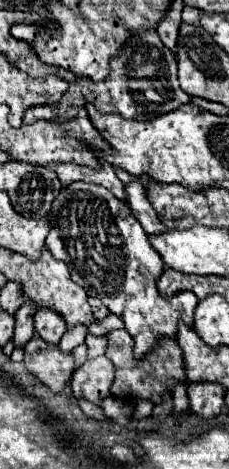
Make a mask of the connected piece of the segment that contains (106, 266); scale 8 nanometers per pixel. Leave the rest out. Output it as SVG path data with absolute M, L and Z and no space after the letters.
M72 182L60 190L60 194L52 202L52 210L48 214L50 232L46 236L46 246L56 260L62 260L76 284L80 284L88 296L98 296L106 304L106 308L120 316L126 324L128 334L134 338L134 358L142 358L160 336L176 338L178 322L192 326L192 314L198 304L194 292L182 290L174 296L162 296L156 288L156 278L164 272L164 262L160 254L150 246L146 232L140 222L130 214L126 202L118 200L108 188L102 188L94 182Z

